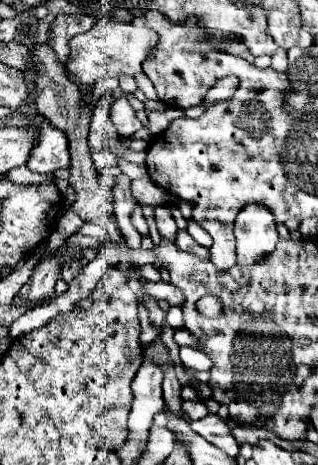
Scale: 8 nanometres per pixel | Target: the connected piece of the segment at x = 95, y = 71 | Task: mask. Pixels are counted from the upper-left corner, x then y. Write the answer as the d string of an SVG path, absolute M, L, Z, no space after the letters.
M114 17L98 19L90 31L70 39L70 59L66 63L66 73L78 85L94 85L102 77L118 77L120 73L136 75L136 73L142 71L142 63L148 57L148 49L152 45L156 45L156 43L158 43L158 35L152 29L148 29L148 27L134 27L130 23L120 23Z

